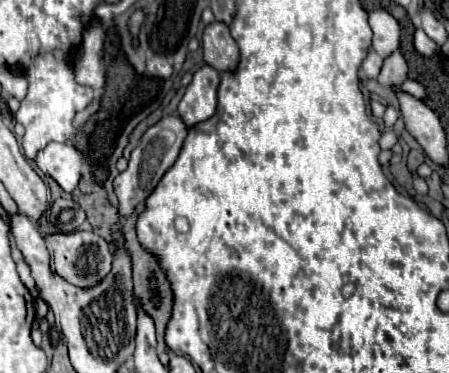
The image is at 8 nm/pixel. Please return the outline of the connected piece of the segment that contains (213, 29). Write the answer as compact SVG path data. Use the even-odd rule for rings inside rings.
M213 21L203 31L203 53L205 61L217 71L233 69L239 61L239 47L233 41L229 27L221 21Z

